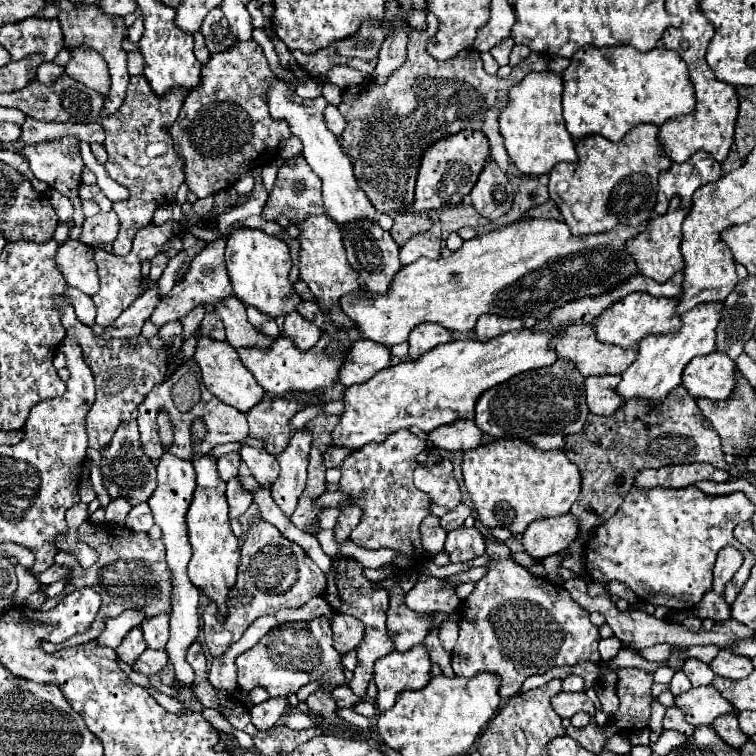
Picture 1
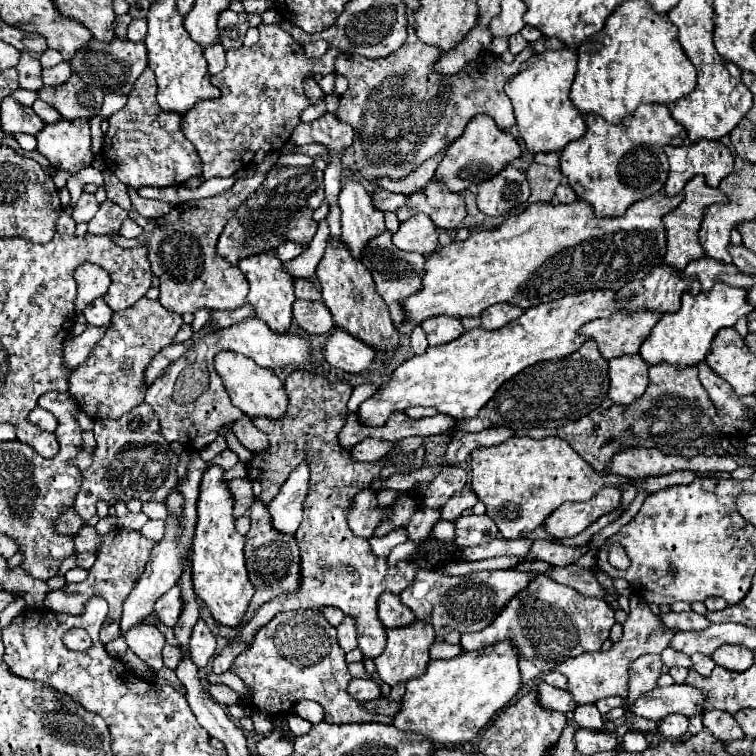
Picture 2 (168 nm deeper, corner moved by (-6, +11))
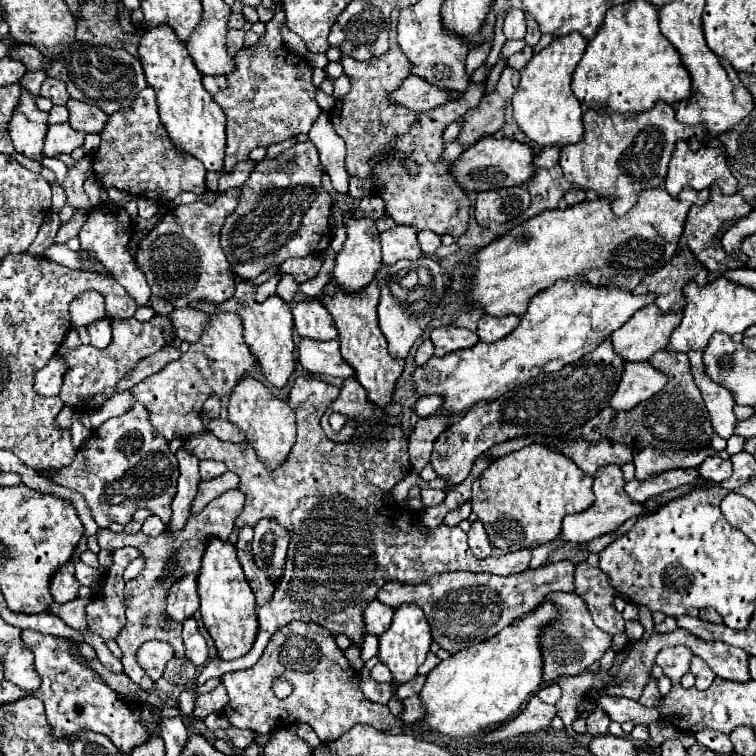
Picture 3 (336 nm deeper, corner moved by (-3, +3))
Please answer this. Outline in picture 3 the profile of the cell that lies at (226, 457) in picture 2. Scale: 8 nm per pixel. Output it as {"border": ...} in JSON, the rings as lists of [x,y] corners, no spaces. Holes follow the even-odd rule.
{"border":[[[205,460],[199,464],[199,470],[201,470],[201,480],[213,480],[221,474],[227,472],[227,466],[223,462],[213,462],[213,460]]]}

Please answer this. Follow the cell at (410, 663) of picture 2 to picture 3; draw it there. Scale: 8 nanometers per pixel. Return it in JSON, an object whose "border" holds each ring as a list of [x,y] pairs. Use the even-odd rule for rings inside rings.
{"border":[[[403,604],[403,606],[395,608],[393,624],[389,626],[387,632],[383,632],[379,636],[379,658],[393,672],[395,684],[409,682],[417,676],[417,668],[425,662],[425,656],[429,652],[431,642],[433,642],[433,638],[431,638],[429,622],[417,604]]]}

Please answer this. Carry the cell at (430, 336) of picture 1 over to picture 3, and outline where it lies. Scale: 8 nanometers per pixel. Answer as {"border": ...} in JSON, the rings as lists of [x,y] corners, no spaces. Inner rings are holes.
{"border":[[[443,326],[431,332],[431,340],[435,344],[435,356],[445,356],[449,352],[457,352],[457,350],[475,346],[479,342],[479,336],[467,328]]]}

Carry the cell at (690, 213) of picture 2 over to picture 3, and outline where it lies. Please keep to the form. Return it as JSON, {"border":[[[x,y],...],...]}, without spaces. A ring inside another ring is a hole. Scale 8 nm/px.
{"border":[[[711,192],[711,200],[705,206],[693,206],[687,214],[687,224],[685,224],[685,232],[681,236],[681,246],[689,246],[691,252],[695,254],[695,258],[709,270],[709,272],[725,272],[725,270],[737,270],[737,268],[747,268],[747,264],[739,264],[739,260],[735,260],[733,256],[727,256],[727,252],[723,252],[721,242],[717,242],[717,234],[721,230],[723,224],[735,220],[735,218],[743,218],[751,212],[751,204],[747,204],[743,200],[743,196],[735,194],[735,196],[723,196],[719,192]]]}

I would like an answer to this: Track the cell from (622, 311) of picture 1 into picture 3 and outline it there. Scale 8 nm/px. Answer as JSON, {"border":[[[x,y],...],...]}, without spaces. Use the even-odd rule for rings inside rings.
{"border":[[[681,248],[679,254],[675,254],[663,268],[657,272],[657,276],[647,276],[635,292],[641,292],[643,286],[649,292],[655,292],[655,304],[661,308],[661,312],[675,312],[683,308],[683,286],[689,280],[695,280],[695,276],[701,272],[701,264],[695,260],[689,248]]]}

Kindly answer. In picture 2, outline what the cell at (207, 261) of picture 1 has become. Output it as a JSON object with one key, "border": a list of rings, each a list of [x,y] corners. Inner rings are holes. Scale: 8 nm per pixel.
{"border":[[[282,166],[278,168],[274,174],[270,170],[270,174],[266,176],[264,184],[246,200],[246,204],[242,204],[238,208],[238,212],[234,214],[234,218],[224,226],[224,232],[220,234],[220,240],[218,240],[218,246],[216,246],[216,252],[220,258],[226,258],[226,262],[230,264],[238,264],[240,258],[248,256],[250,252],[258,254],[258,252],[266,252],[266,250],[272,250],[280,244],[280,240],[288,238],[288,240],[294,240],[298,244],[306,244],[314,238],[316,234],[316,228],[318,224],[312,220],[312,212],[324,202],[324,184],[322,184],[322,172],[316,170],[314,166]]]}

